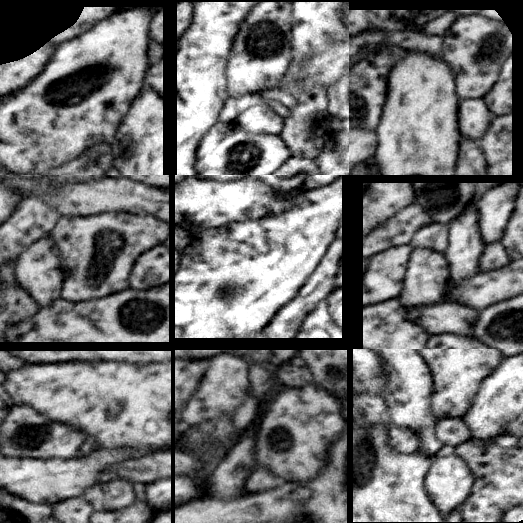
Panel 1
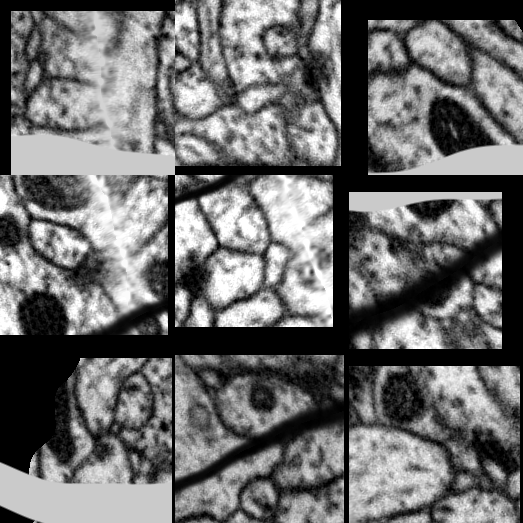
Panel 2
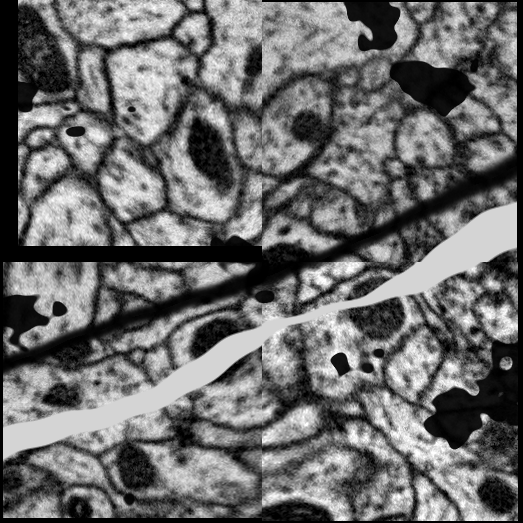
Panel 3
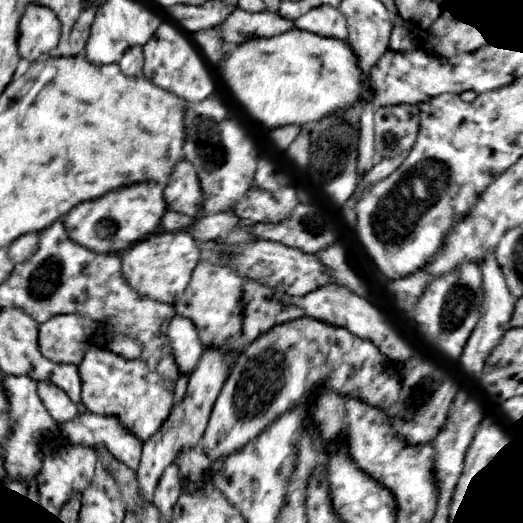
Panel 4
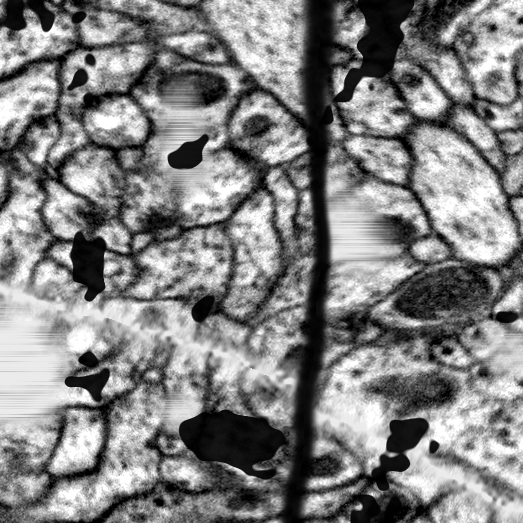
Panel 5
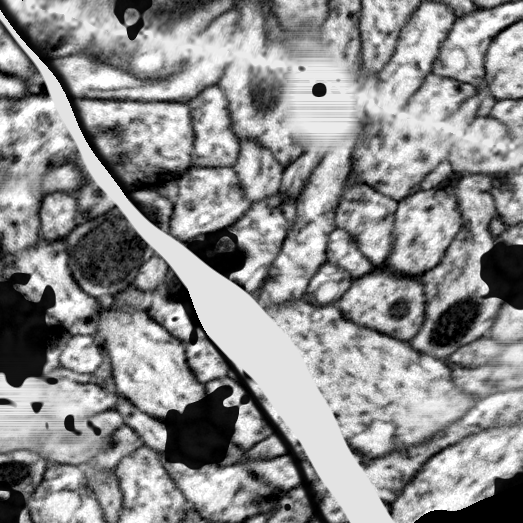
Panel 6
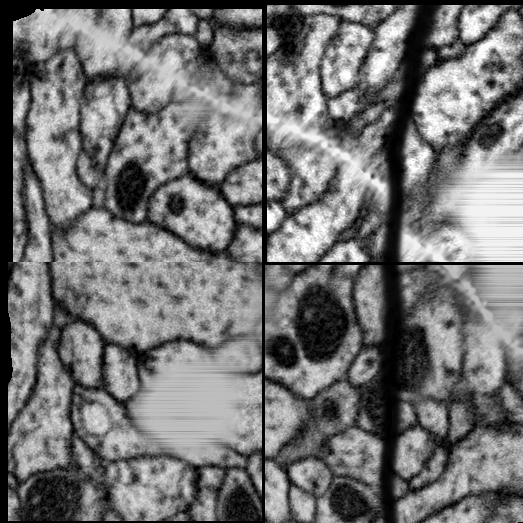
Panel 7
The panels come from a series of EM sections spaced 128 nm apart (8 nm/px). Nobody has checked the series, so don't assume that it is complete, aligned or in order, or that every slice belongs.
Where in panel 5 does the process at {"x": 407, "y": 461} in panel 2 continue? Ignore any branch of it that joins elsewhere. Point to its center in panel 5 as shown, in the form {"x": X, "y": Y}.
{"x": 462, "y": 193}

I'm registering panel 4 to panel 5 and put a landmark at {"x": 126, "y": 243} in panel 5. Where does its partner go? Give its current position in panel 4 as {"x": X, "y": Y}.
{"x": 171, "y": 383}

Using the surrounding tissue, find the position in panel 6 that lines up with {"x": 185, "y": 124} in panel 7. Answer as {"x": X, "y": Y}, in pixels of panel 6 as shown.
{"x": 470, "y": 241}

